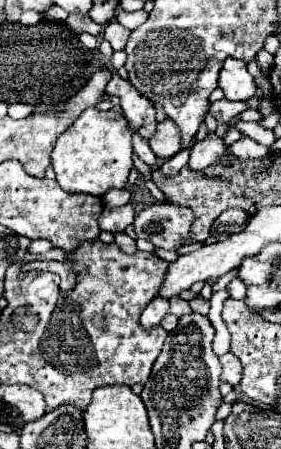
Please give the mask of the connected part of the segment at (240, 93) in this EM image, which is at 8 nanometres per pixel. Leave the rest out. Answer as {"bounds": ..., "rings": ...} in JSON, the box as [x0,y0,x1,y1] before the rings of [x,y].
{"bounds":[218,58,256,100],"rings":[[[236,58],[224,62],[218,86],[224,90],[224,96],[228,100],[250,100],[256,94],[256,84],[246,70],[246,62]]]}

